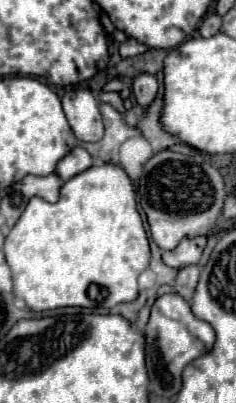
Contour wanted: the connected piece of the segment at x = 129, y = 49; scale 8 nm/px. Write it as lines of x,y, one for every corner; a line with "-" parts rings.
128,38
127,42
124,42
119,47
119,53
122,58
130,58
143,54
148,50
148,47
144,44
133,40
133,38

